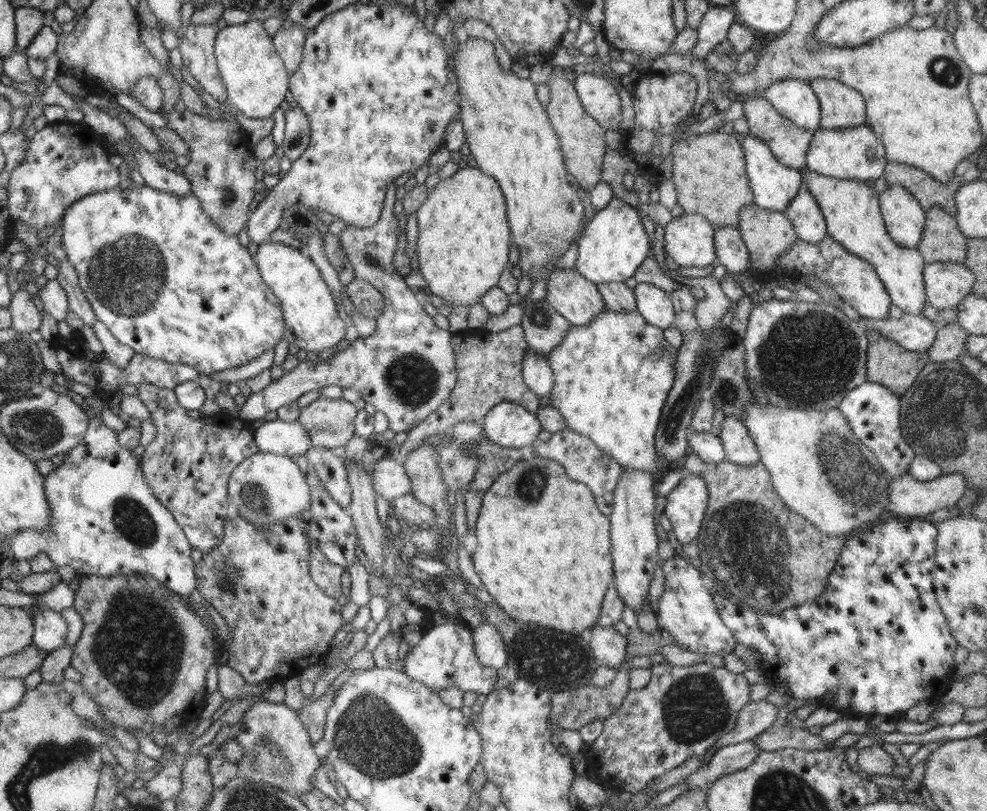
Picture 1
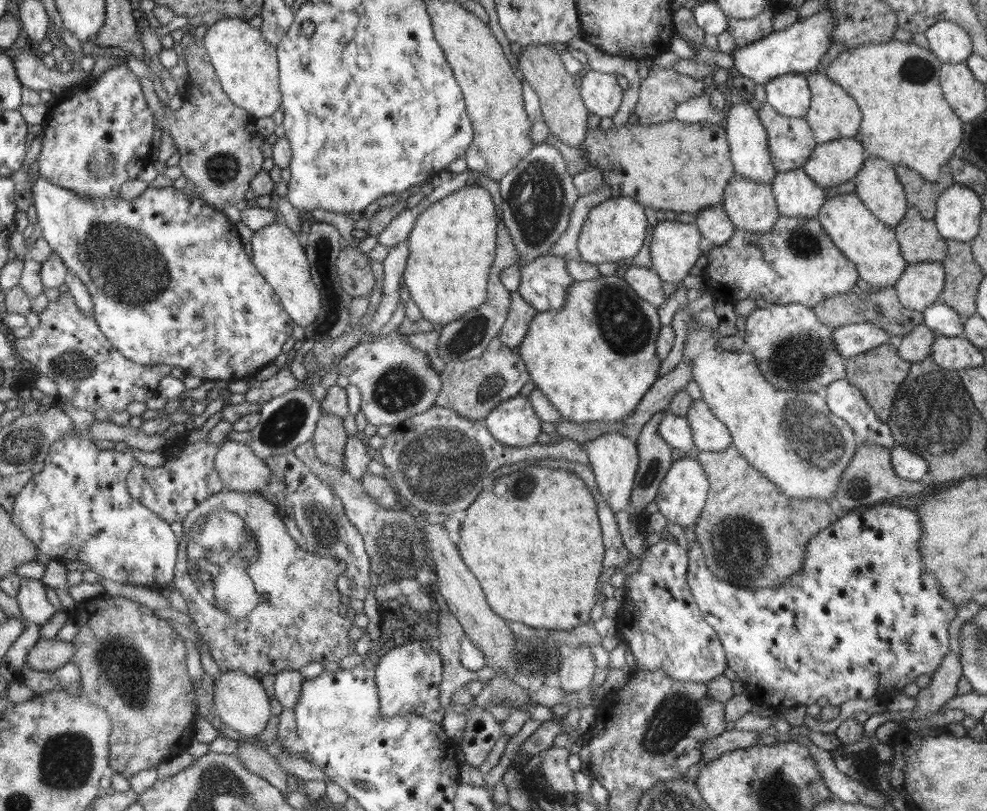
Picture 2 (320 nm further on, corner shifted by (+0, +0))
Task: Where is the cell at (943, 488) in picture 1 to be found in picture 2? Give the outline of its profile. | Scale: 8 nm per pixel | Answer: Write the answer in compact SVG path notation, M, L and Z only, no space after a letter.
M859 443L852 460L844 469L840 482L835 490L835 500L843 511L854 510L864 506L874 506L878 502L898 498L899 496L912 496L922 492L928 486L929 480L911 481L896 476L891 463L889 449L872 443Z

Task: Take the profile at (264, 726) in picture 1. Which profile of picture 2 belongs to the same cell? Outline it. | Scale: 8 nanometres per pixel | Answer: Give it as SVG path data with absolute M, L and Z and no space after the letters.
M228 671L214 679L214 707L216 714L224 724L228 724L232 730L237 730L247 737L260 734L272 713L270 712L270 698L262 689L261 682L238 671Z

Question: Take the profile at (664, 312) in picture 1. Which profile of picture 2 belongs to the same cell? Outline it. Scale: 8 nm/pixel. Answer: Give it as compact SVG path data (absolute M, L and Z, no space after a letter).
M625 264L620 273L628 286L639 297L642 297L642 300L648 301L657 310L666 300L668 301L668 297L662 290L662 280L655 271L646 267Z

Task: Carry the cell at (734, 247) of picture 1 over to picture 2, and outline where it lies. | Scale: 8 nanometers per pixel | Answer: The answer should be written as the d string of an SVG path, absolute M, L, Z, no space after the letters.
M723 206L702 208L695 216L695 225L704 238L708 238L713 245L718 246L727 243L736 229L728 219Z

